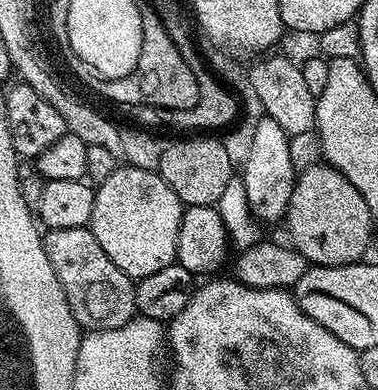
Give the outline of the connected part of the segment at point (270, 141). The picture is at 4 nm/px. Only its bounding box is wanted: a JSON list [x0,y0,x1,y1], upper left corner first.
[239,116,298,222]

